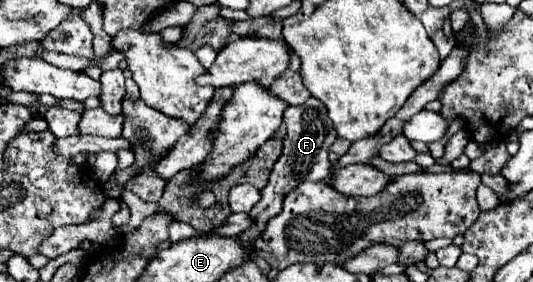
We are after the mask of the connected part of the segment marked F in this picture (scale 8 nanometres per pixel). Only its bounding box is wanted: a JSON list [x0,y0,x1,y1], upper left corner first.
[241,97,337,243]

